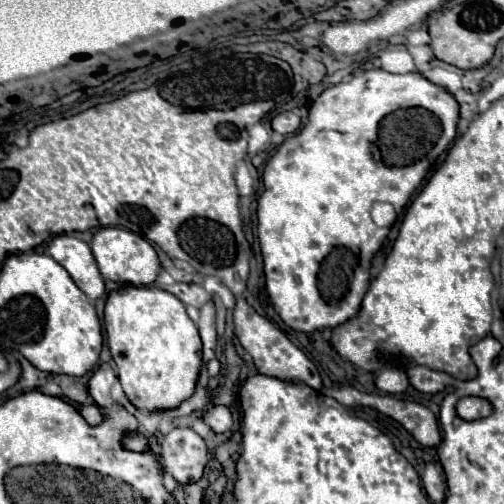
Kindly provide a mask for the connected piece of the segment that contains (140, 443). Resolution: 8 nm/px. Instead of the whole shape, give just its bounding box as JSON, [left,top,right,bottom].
[123,434,149,452]

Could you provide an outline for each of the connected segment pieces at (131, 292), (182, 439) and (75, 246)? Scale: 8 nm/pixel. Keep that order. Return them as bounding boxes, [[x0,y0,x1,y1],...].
[[105,286,203,410],[159,428,209,484],[47,234,105,302]]

